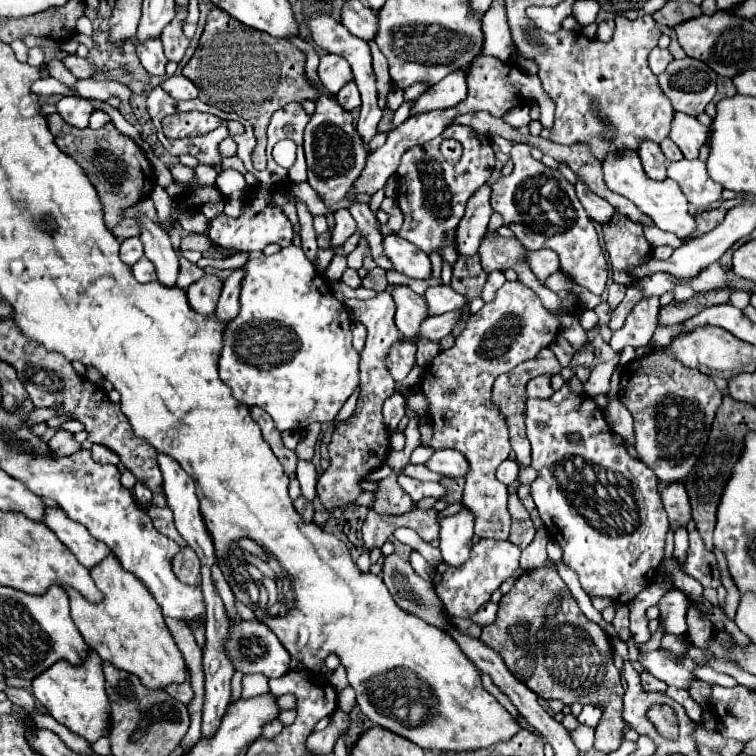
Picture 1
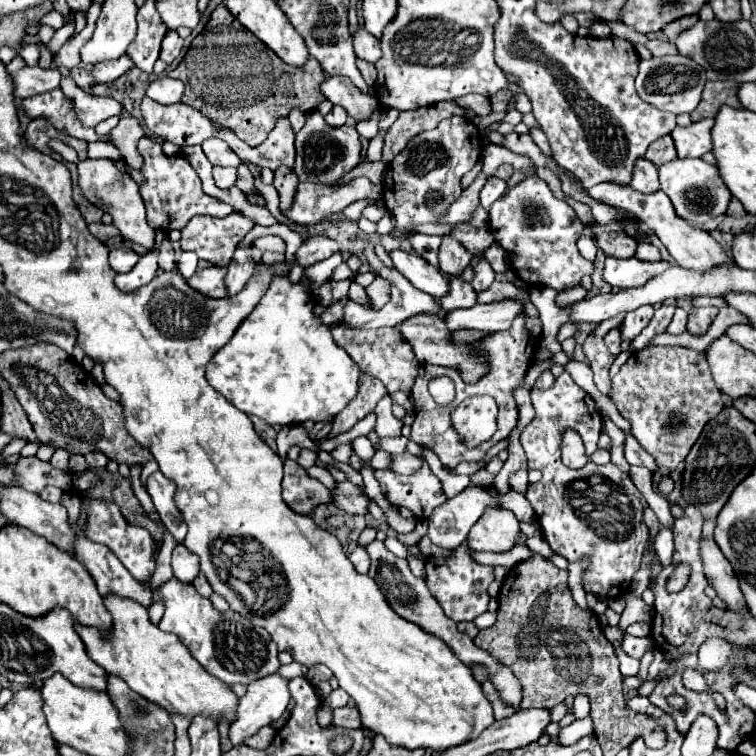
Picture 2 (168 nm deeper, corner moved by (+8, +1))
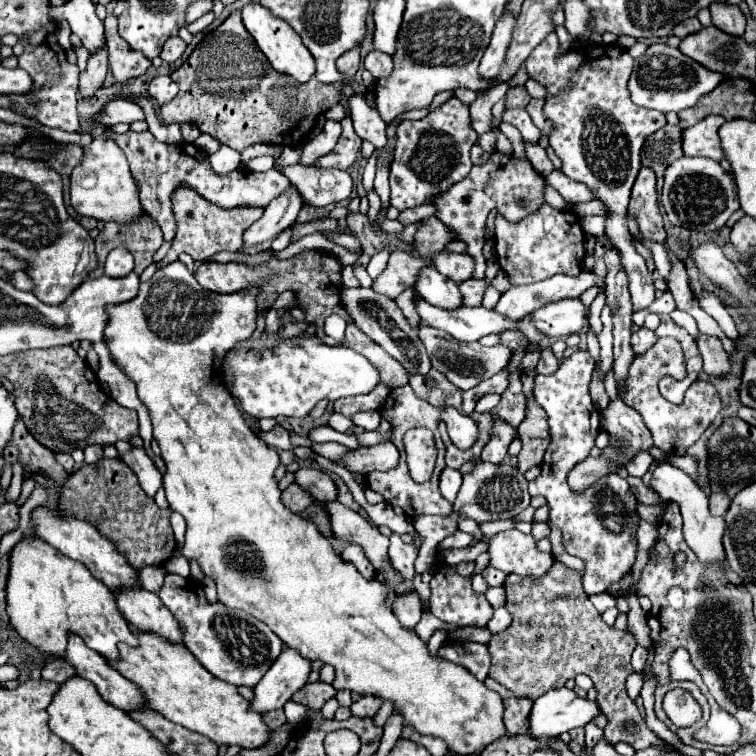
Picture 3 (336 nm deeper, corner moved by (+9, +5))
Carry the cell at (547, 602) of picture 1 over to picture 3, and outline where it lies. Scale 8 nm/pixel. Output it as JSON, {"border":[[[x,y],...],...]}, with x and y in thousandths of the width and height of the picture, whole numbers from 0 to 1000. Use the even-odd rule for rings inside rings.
{"border":[[[735,743],[720,767],[672,759],[667,780],[672,788],[669,802],[677,810],[680,823],[672,836],[653,839],[646,852],[651,865],[648,894],[656,902],[683,921],[704,921],[704,926],[709,926],[709,921],[717,921],[725,910],[743,907],[749,894],[775,892],[783,897],[786,910],[791,913],[794,939],[804,950],[799,976],[807,984],[825,979],[839,989],[870,987],[899,995],[897,989],[873,979],[854,960],[841,931],[831,923],[825,902],[828,894],[839,889],[833,868],[841,857],[841,847],[833,836],[812,833],[796,820],[794,810],[780,799],[778,786],[770,780],[770,759],[765,754]]]}

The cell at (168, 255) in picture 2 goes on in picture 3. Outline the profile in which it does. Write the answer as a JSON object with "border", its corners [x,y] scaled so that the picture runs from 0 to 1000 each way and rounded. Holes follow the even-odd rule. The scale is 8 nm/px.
{"border":[[[188,280],[175,296],[143,294],[127,315],[130,354],[116,360],[116,368],[132,368],[138,362],[138,344],[153,325],[164,325],[177,339],[180,360],[188,362],[201,349],[201,339],[214,325],[214,320],[212,299],[193,280]]]}

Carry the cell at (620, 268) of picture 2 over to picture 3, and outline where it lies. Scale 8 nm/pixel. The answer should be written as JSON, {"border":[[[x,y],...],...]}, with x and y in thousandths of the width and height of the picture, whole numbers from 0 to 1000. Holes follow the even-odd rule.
{"border":[[[767,360],[767,365],[730,365],[709,376],[677,378],[661,392],[661,399],[653,410],[685,423],[693,415],[728,399],[738,399],[746,394],[767,394],[770,386],[786,378],[788,370],[791,365],[786,360]]]}

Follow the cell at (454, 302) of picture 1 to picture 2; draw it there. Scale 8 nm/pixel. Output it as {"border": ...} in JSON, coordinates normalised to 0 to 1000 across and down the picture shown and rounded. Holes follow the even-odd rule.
{"border":[[[602,368],[594,373],[594,386],[583,394],[578,394],[586,413],[594,413],[599,407],[620,407],[628,402],[628,384],[623,376]]]}

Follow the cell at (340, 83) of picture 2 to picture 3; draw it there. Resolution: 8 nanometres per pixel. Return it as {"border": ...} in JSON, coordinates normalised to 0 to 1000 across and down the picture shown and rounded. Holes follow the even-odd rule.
{"border":[[[468,124],[460,132],[463,156],[468,161],[468,172],[479,185],[495,190],[495,196],[511,193],[511,164],[503,159],[503,151],[487,140],[481,124]]]}

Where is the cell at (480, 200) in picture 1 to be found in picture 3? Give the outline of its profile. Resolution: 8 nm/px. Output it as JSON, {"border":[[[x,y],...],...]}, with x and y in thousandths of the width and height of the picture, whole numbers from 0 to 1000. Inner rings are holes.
{"border":[[[585,331],[582,336],[571,339],[571,344],[574,344],[577,357],[585,360],[587,365],[593,365],[595,370],[601,370],[603,376],[622,370],[627,362],[627,344],[619,344],[619,339],[614,339],[614,336]]]}

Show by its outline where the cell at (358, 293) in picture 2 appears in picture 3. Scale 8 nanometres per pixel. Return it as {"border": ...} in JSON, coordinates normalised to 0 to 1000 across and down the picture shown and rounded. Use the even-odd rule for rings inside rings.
{"border":[[[455,381],[452,384],[452,402],[455,402],[458,413],[463,415],[463,421],[468,423],[468,429],[492,452],[505,458],[521,476],[526,476],[537,487],[540,497],[548,497],[548,495],[563,497],[566,495],[569,476],[566,476],[563,460],[561,460],[558,450],[553,447],[553,439],[542,434],[532,410],[524,405],[521,397],[513,397],[513,392],[497,389],[495,384],[487,384],[487,381]]]}

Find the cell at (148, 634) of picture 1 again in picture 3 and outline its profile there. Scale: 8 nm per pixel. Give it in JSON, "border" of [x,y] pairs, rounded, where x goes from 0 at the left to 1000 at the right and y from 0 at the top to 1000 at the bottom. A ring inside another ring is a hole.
{"border":[[[180,836],[180,841],[185,854],[175,857],[169,852],[159,852],[159,870],[146,878],[164,897],[185,907],[201,939],[212,942],[225,955],[275,974],[288,987],[347,989],[357,981],[360,966],[352,960],[347,944],[331,939],[331,929],[315,918],[312,907],[275,894],[275,886],[257,873],[254,862],[243,854],[222,852],[217,844],[201,841],[198,836]]]}

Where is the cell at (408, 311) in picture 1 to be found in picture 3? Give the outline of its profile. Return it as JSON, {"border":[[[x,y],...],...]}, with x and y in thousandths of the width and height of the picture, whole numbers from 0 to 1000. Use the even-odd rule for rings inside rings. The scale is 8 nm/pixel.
{"border":[[[556,429],[553,444],[556,444],[556,450],[561,452],[561,458],[566,463],[571,487],[577,487],[579,492],[585,492],[608,516],[622,516],[630,508],[635,508],[638,503],[651,500],[653,495],[659,495],[661,489],[667,489],[672,484],[672,476],[677,474],[677,463],[669,460],[669,458],[664,458],[664,455],[659,455],[653,460],[643,460],[643,458],[638,458],[632,452],[614,455],[614,452],[593,444],[590,439],[577,437],[571,431],[563,431],[563,429]]]}

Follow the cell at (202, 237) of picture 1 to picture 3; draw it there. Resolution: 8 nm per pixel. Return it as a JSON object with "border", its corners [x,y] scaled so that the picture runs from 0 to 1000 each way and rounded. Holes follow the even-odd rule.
{"border":[[[238,246],[228,257],[228,280],[230,280],[230,288],[233,288],[233,312],[228,317],[228,325],[225,325],[222,336],[209,349],[209,354],[217,354],[217,352],[228,349],[235,341],[235,336],[241,336],[241,333],[246,333],[257,344],[267,347],[267,344],[283,339],[291,331],[304,331],[304,333],[320,331],[320,325],[323,325],[323,317],[320,317],[323,304],[349,283],[349,275],[315,272],[315,275],[296,278],[296,275],[270,265],[254,249]]]}

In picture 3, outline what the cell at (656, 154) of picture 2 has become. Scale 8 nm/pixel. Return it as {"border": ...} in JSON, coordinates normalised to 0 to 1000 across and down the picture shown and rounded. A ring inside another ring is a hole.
{"border":[[[881,164],[854,183],[849,196],[849,220],[862,222],[868,228],[870,243],[876,243],[878,225],[902,206],[902,172],[897,167]]]}

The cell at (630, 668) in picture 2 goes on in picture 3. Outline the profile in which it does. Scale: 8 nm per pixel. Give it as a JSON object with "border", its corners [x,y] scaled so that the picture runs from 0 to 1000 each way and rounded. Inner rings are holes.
{"border":[[[839,889],[836,894],[831,894],[831,899],[828,899],[828,913],[831,913],[831,921],[833,921],[836,926],[841,926],[841,923],[847,921],[849,906],[851,892]]]}

